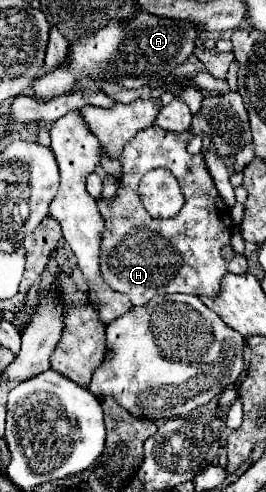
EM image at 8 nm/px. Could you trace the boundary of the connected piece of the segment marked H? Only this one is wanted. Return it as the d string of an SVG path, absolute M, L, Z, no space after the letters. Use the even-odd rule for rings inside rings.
M157 126L137 132L137 136L125 144L119 158L123 174L115 198L111 202L105 202L103 198L97 200L105 218L101 248L103 278L113 290L127 294L135 306L149 302L157 292L215 296L219 282L227 272L247 272L245 256L233 256L231 260L223 258L223 248L231 244L229 206L219 196L203 154L187 152L191 138L191 130L177 134ZM153 168L169 168L173 176L177 176L185 196L183 208L169 220L151 218L137 194L141 176Z

